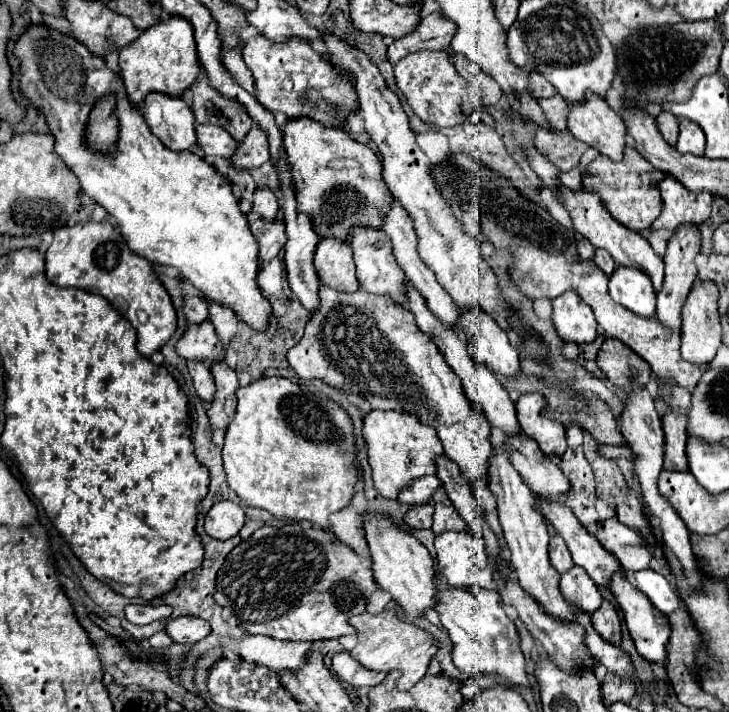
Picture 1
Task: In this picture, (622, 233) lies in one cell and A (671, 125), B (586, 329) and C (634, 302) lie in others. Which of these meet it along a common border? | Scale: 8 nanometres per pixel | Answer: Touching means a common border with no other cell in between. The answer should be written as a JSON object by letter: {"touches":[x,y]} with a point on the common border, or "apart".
{"A":"apart","B":"apart","C":{"touches":[643,272]}}

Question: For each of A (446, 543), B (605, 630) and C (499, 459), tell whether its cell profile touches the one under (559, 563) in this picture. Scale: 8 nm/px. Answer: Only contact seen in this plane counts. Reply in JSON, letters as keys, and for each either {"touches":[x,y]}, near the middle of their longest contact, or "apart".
{"A":"apart","B":"apart","C":{"touches":[549,557]}}

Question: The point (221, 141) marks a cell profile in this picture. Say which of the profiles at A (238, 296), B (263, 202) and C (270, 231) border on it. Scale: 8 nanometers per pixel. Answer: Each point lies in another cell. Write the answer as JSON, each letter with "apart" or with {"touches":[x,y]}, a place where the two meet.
{"A":{"touches":[195,133]},"B":"apart","C":"apart"}

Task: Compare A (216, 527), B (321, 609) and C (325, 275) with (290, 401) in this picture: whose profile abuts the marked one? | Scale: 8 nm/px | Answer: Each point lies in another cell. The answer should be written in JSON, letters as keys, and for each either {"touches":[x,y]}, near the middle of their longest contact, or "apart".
{"A":{"touches":[241,503]},"B":{"touches":[291,521]},"C":"apart"}

